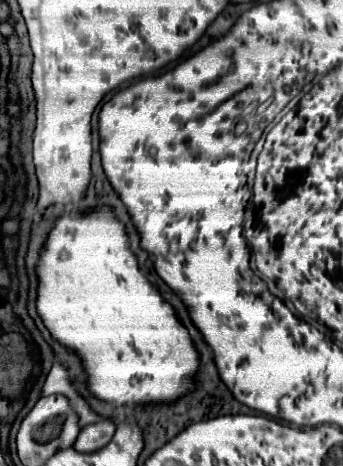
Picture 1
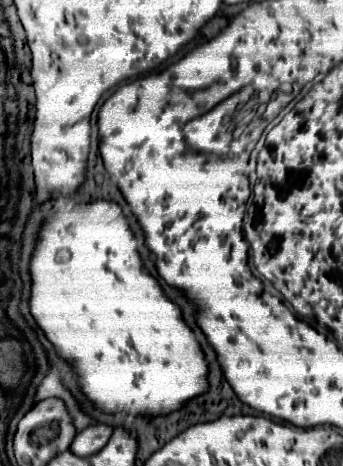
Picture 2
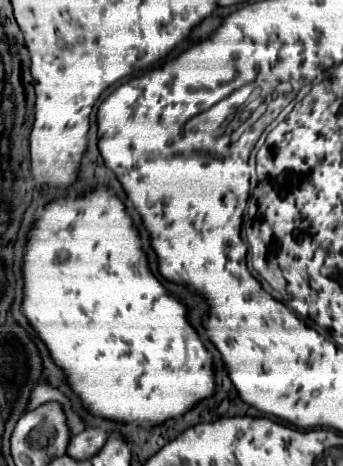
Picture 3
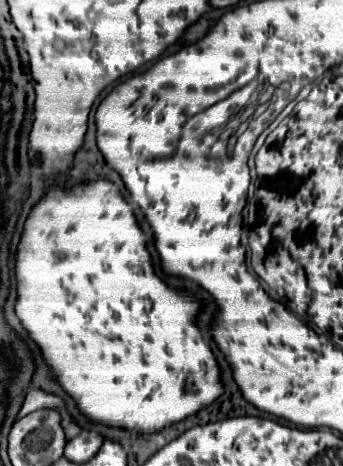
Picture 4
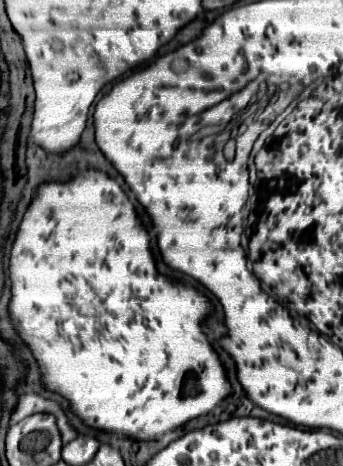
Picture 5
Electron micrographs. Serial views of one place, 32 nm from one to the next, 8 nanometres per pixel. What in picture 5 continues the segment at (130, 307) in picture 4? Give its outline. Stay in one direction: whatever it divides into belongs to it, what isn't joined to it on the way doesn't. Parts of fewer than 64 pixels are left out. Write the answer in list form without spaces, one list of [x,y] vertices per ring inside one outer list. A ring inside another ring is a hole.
[[[82,170],[72,182],[52,182],[52,184],[42,184],[40,188],[38,188],[38,194],[36,194],[36,198],[32,200],[32,204],[28,206],[28,212],[24,214],[24,220],[22,220],[22,224],[20,224],[20,228],[18,228],[18,234],[16,234],[16,240],[14,240],[14,248],[12,248],[12,256],[10,256],[10,278],[12,278],[12,308],[16,306],[20,306],[20,314],[16,312],[16,316],[24,316],[24,334],[22,334],[22,340],[24,340],[24,344],[30,348],[30,352],[36,356],[36,360],[40,362],[40,368],[42,368],[42,374],[44,374],[44,384],[50,388],[50,390],[54,390],[54,392],[58,392],[58,394],[62,394],[66,400],[70,400],[70,404],[72,404],[72,410],[88,424],[88,426],[92,426],[92,428],[100,428],[100,430],[108,430],[108,432],[116,432],[116,434],[120,434],[120,436],[128,436],[128,438],[136,438],[136,440],[154,440],[154,438],[160,438],[160,436],[164,436],[166,432],[170,432],[170,430],[174,430],[174,428],[178,428],[178,426],[182,426],[182,424],[186,424],[188,420],[192,420],[192,418],[196,418],[196,416],[200,416],[200,414],[204,414],[204,412],[210,412],[222,398],[226,398],[228,394],[230,394],[230,384],[228,384],[228,380],[226,380],[226,372],[224,372],[224,368],[222,368],[222,362],[220,362],[220,358],[218,358],[218,354],[212,350],[212,346],[210,346],[210,342],[208,342],[208,338],[206,338],[206,334],[204,334],[204,330],[202,330],[202,320],[206,318],[206,314],[210,312],[210,302],[198,292],[198,290],[194,290],[194,288],[190,288],[190,286],[184,286],[184,284],[180,284],[180,282],[172,282],[170,278],[166,278],[166,276],[160,276],[158,272],[156,272],[156,264],[154,264],[154,258],[152,258],[152,252],[150,252],[150,238],[148,238],[148,232],[144,230],[144,226],[140,224],[140,220],[138,220],[138,216],[136,216],[136,210],[134,210],[134,206],[132,206],[132,202],[126,198],[126,194],[122,192],[122,188],[112,180],[112,178],[108,178],[106,174],[102,174],[102,172],[92,172],[92,170]]]

